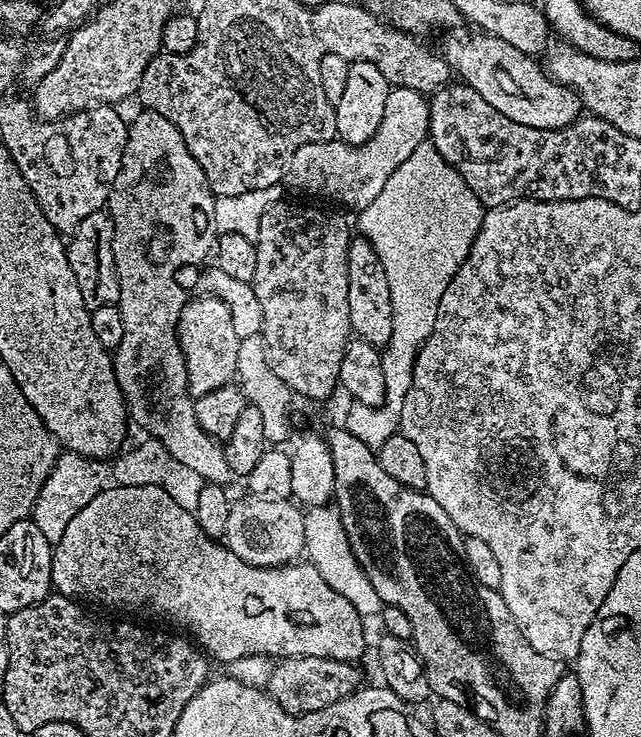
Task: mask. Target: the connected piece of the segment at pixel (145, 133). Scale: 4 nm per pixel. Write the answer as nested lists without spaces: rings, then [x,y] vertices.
[[[151,110],[141,111],[141,116],[134,119],[128,126],[128,141],[126,142],[126,150],[122,158],[122,170],[118,174],[118,178],[114,182],[112,192],[108,195],[107,211],[110,213],[114,222],[114,262],[116,263],[116,273],[120,279],[120,302],[119,309],[122,314],[122,342],[114,349],[114,363],[116,365],[116,381],[122,390],[126,403],[130,409],[131,419],[140,428],[145,428],[149,437],[160,440],[174,458],[178,458],[183,465],[190,466],[201,478],[209,484],[221,484],[223,486],[230,485],[234,480],[234,473],[230,470],[230,462],[226,462],[226,454],[224,453],[224,444],[204,432],[198,424],[198,418],[195,414],[195,406],[193,404],[194,397],[188,391],[188,371],[186,370],[186,362],[184,355],[180,349],[180,340],[176,336],[176,327],[180,321],[180,315],[185,304],[188,303],[189,293],[184,293],[184,288],[175,280],[176,271],[184,268],[187,264],[203,265],[204,259],[213,255],[214,249],[218,244],[218,229],[215,222],[215,202],[217,197],[212,195],[212,188],[208,184],[206,174],[202,170],[202,166],[194,158],[194,154],[190,152],[182,134],[174,126],[174,122],[170,122],[161,112]]]

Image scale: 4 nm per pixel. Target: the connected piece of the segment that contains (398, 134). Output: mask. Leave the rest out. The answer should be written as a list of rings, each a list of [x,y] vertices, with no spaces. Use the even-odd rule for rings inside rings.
[[[393,87],[386,98],[386,114],[382,114],[382,126],[370,138],[361,144],[346,144],[343,140],[327,140],[326,142],[314,142],[301,146],[294,153],[294,158],[290,158],[288,167],[287,183],[292,183],[300,192],[309,192],[312,196],[321,196],[324,200],[333,200],[341,209],[353,208],[359,210],[370,206],[378,194],[386,187],[386,182],[390,182],[390,174],[418,150],[429,139],[428,127],[430,126],[430,110],[428,109],[429,97],[417,89]]]

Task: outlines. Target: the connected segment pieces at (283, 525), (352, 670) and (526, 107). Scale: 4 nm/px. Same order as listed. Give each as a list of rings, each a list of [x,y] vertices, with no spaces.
[[[251,494],[245,497],[245,500],[236,498],[231,501],[226,532],[222,539],[228,549],[238,554],[242,562],[259,568],[280,568],[284,564],[299,561],[305,555],[305,513],[292,500],[269,502],[267,498]]]
[[[293,656],[277,663],[268,679],[266,691],[287,712],[317,712],[323,708],[333,708],[335,704],[347,701],[357,695],[362,687],[359,663],[334,658],[314,658],[313,656]]]
[[[452,30],[445,35],[448,37],[444,40],[442,55],[448,61],[451,71],[463,83],[478,90],[478,94],[482,94],[482,98],[486,98],[486,102],[490,102],[490,106],[498,110],[498,114],[506,114],[510,122],[522,122],[522,126],[531,126],[534,129],[562,129],[580,118],[584,110],[580,96],[568,85],[553,79],[547,69],[535,61],[537,59],[531,53],[523,53],[498,37],[487,34],[471,36],[468,32],[460,31]]]

